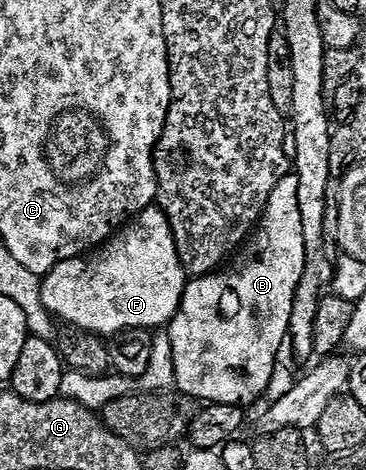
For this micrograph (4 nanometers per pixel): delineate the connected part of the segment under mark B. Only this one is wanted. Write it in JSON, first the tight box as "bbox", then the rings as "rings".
{"bbox":[167,173,305,408],"rings":[[[296,173],[285,174],[283,180],[275,184],[275,192],[271,192],[271,200],[244,250],[245,254],[236,255],[238,258],[237,263],[236,258],[232,263],[233,270],[222,269],[186,281],[177,314],[167,327],[175,364],[176,389],[201,404],[249,408],[273,382],[273,365],[277,362],[281,345],[286,345],[295,292],[305,271],[303,216],[299,216],[299,180]]]}

